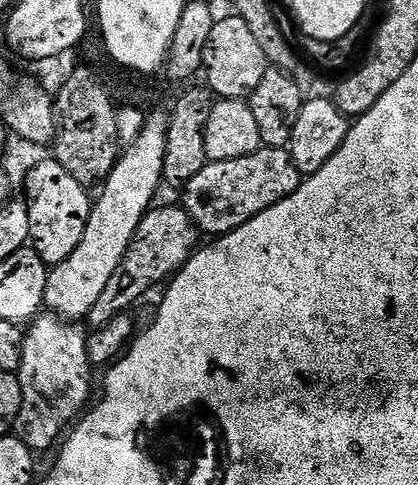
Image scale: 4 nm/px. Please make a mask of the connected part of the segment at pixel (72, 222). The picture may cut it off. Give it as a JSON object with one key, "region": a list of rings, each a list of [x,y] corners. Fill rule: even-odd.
{"region":[[[49,156],[38,164],[22,185],[28,190],[26,201],[30,212],[30,246],[42,256],[49,268],[62,264],[78,243],[82,241],[82,232],[90,220],[93,199],[88,198],[89,187],[83,186],[66,170],[55,157]]]}

